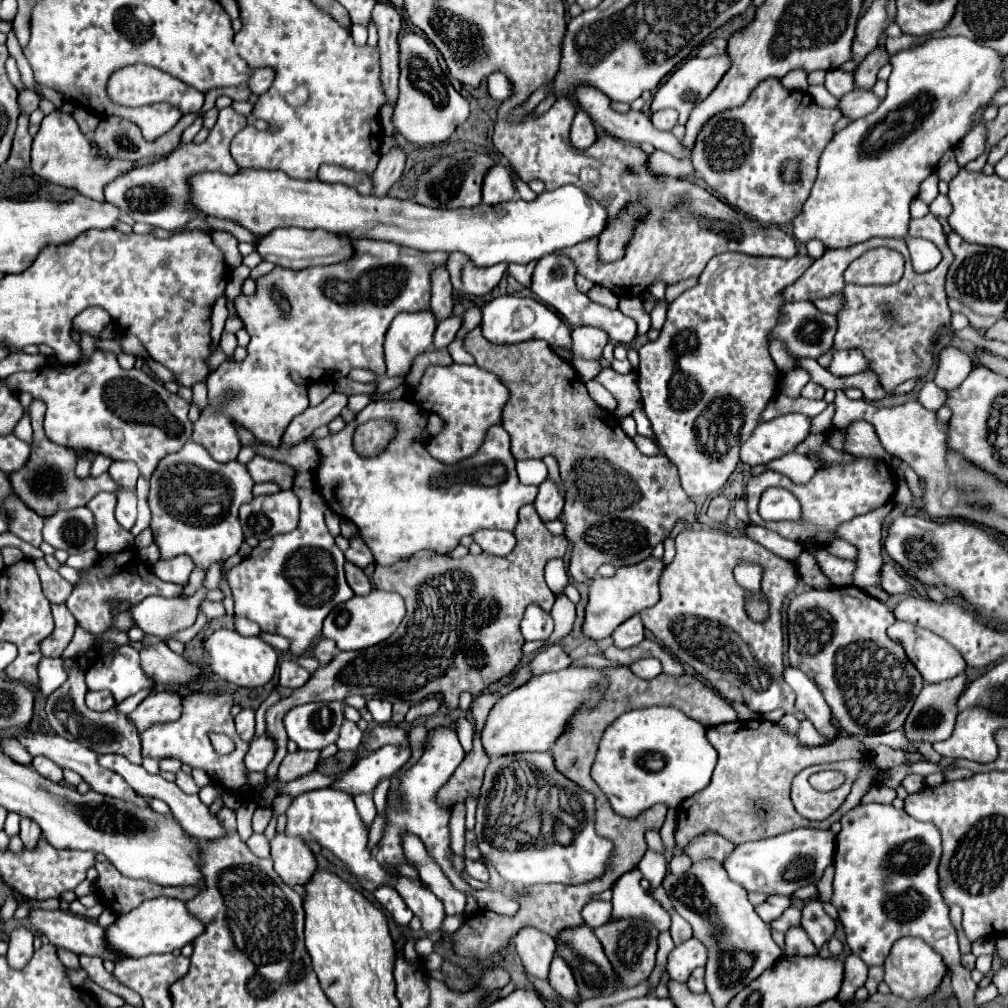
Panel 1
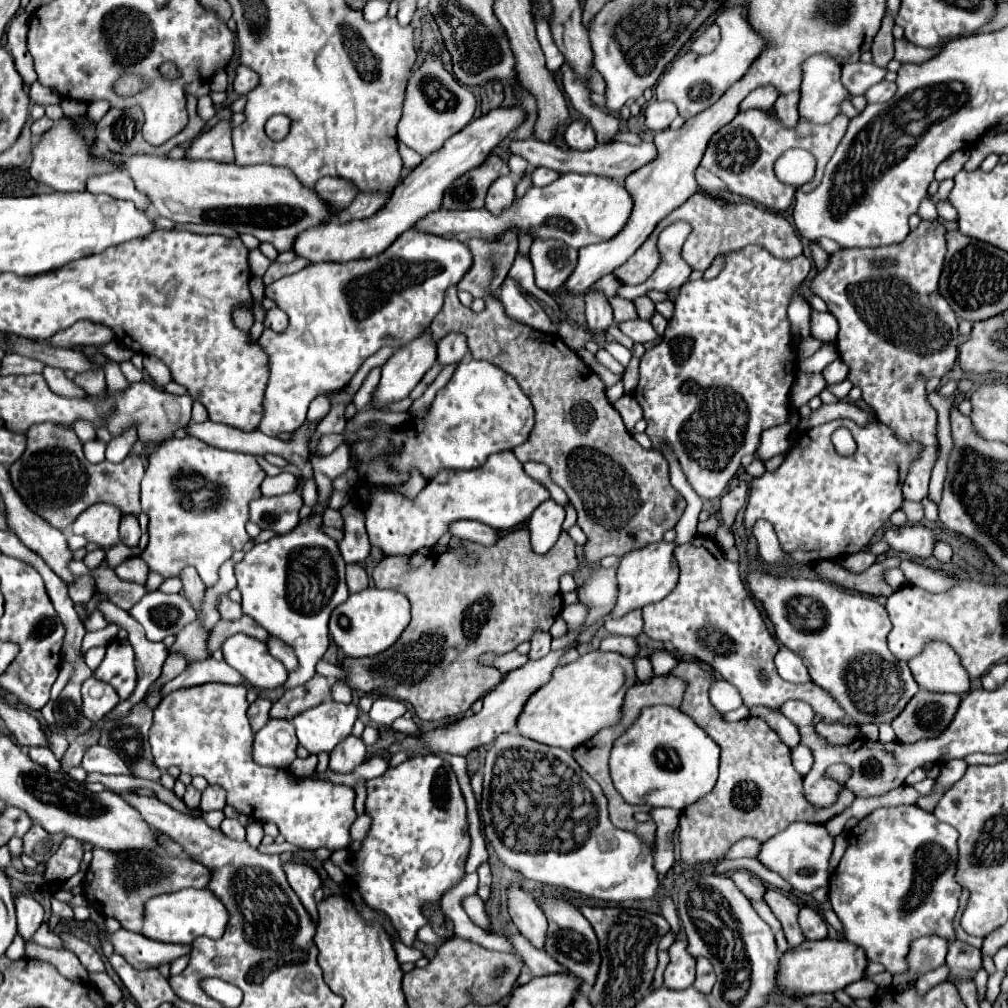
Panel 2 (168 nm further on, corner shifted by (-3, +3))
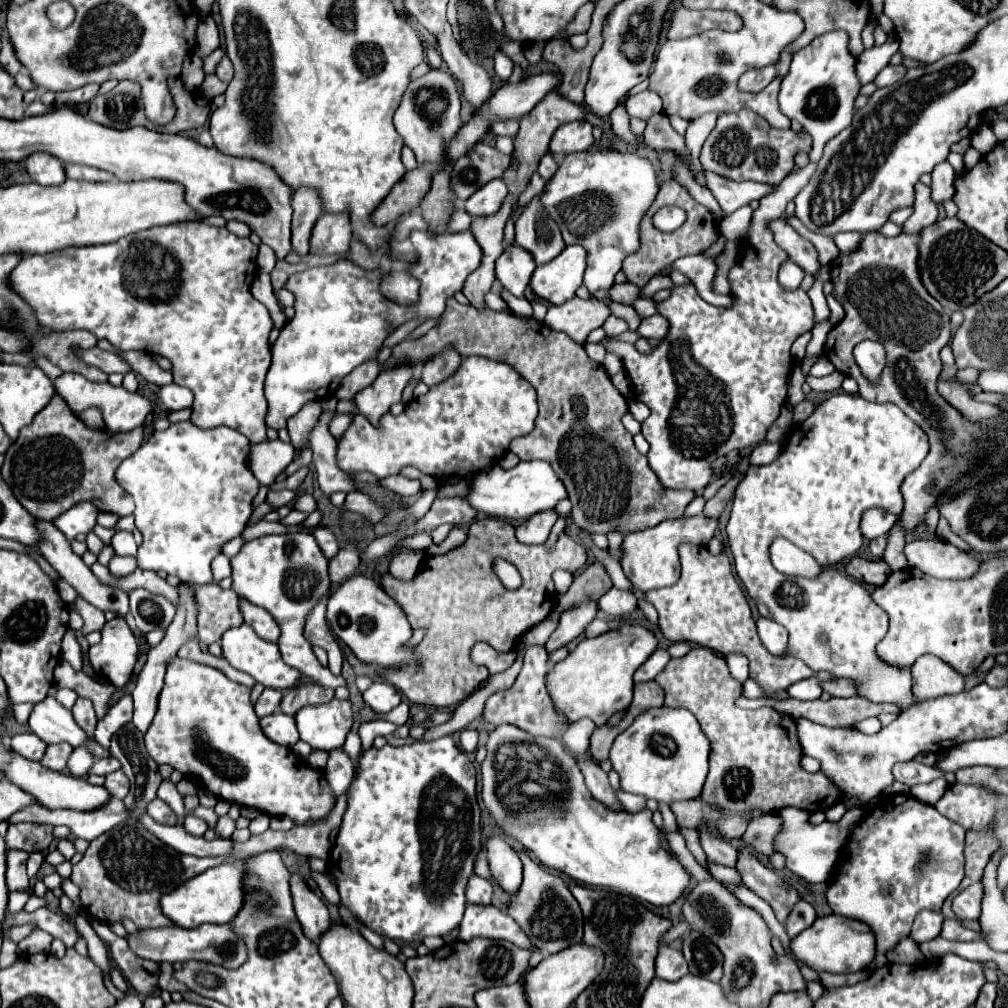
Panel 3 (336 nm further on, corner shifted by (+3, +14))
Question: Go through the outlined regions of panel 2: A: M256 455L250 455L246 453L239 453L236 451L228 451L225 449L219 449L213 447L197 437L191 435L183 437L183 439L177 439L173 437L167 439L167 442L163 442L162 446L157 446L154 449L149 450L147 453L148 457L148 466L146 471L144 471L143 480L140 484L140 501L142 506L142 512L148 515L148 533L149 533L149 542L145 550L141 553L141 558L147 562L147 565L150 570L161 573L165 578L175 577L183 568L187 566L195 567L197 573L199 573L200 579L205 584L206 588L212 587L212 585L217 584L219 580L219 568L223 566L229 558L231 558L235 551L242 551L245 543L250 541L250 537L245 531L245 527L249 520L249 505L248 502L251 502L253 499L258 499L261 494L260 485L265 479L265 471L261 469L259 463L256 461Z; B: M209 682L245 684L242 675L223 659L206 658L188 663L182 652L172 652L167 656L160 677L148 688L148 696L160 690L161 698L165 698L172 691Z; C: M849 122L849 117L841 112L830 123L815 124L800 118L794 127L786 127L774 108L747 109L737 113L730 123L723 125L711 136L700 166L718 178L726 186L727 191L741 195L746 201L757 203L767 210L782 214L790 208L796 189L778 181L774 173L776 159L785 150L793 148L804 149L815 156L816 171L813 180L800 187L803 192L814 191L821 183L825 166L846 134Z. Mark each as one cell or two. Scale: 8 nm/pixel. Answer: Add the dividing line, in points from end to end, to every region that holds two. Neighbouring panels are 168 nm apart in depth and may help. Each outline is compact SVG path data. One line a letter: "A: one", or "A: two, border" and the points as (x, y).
A: one
B: two, border (188, 663), (174, 677), (161, 690)
C: one

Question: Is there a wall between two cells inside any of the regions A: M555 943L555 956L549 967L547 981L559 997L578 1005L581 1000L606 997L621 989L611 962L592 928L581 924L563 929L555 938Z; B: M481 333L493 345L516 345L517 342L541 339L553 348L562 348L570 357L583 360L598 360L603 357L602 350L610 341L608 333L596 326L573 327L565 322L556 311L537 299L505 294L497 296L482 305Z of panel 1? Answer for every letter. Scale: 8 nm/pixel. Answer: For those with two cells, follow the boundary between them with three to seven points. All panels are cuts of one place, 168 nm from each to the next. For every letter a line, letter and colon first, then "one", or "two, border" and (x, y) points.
A: two, border (555, 955), (559, 955), (566, 962), (576, 982), (577, 995), (581, 999)
B: two, border (573, 327), (570, 335), (573, 356)

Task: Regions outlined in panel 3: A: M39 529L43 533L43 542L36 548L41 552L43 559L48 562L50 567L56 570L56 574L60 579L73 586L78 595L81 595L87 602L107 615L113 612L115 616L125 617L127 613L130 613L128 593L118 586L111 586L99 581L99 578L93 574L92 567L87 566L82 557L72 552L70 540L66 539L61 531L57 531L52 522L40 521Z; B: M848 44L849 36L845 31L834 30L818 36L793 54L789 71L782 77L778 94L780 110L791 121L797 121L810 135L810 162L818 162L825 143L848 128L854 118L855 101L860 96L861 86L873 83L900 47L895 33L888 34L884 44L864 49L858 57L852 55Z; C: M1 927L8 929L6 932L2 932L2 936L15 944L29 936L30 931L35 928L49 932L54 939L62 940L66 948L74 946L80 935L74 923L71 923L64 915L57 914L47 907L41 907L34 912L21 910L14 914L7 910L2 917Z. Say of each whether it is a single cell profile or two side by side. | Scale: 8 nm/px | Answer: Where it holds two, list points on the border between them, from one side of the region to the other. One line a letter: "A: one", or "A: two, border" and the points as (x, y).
A: one
B: two, border (856, 57), (855, 72), (857, 79), (862, 84)
C: two, border (36, 927), (33, 924), (22, 924), (8, 929)

